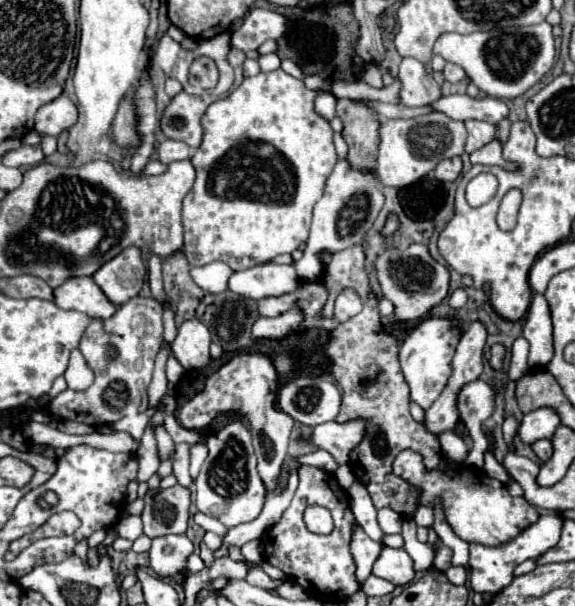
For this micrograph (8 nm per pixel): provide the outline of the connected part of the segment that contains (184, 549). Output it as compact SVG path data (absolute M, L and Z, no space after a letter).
M165 535L153 539L149 549L149 567L159 577L167 577L179 585L185 583L187 559L195 551L193 541L187 535Z

